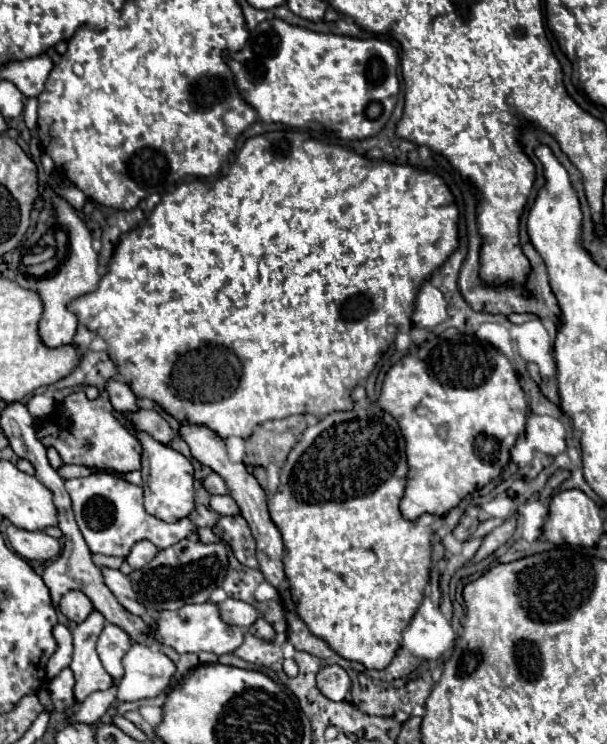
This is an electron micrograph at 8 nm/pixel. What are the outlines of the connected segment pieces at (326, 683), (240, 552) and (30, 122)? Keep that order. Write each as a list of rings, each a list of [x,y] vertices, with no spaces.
[[[323,666],[317,672],[317,688],[329,700],[341,702],[349,698],[349,676],[341,666]]]
[[[241,514],[235,516],[221,516],[217,520],[217,524],[213,526],[215,536],[219,536],[221,540],[225,540],[235,558],[249,566],[249,568],[257,568],[257,558],[255,558],[255,542],[253,536],[249,534],[249,526],[247,522],[241,518]]]
[[[28,98],[23,110],[23,119],[27,128],[35,130],[38,119],[38,100],[37,98]]]

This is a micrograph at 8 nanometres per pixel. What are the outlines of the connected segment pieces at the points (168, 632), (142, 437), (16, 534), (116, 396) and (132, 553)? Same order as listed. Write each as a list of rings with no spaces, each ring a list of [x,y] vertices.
[[[203,602],[203,604],[189,604],[179,610],[165,610],[157,616],[157,626],[155,626],[155,636],[163,646],[169,646],[177,650],[179,654],[185,652],[213,652],[213,654],[227,654],[237,650],[243,642],[243,628],[229,626],[221,620],[219,610],[213,602]]]
[[[137,432],[137,438],[143,446],[143,496],[145,496],[145,510],[153,516],[157,516],[159,520],[165,522],[177,522],[181,518],[191,516],[191,512],[195,510],[195,498],[193,498],[193,464],[179,454],[177,450],[149,438],[149,434],[141,434]]]
[[[13,524],[7,526],[7,540],[11,544],[11,548],[23,556],[25,560],[53,560],[57,558],[57,554],[61,552],[61,544],[59,540],[47,536],[41,530],[29,532],[29,530],[21,530]]]
[[[109,378],[105,384],[105,392],[109,394],[109,402],[117,412],[129,412],[139,410],[137,396],[129,390],[129,386],[117,378]]]
[[[141,540],[141,542],[135,542],[127,554],[127,562],[133,570],[149,564],[153,560],[153,556],[157,554],[157,546],[153,546],[153,542],[149,540]]]

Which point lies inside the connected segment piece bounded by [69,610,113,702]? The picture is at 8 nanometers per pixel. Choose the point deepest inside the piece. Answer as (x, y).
(90, 676)

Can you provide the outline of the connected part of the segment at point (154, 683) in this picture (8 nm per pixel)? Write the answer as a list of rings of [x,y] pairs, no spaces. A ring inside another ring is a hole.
[[[133,642],[127,654],[123,656],[125,674],[117,682],[117,700],[143,700],[153,698],[169,688],[171,678],[175,674],[173,662],[161,654],[153,652],[141,642]]]

